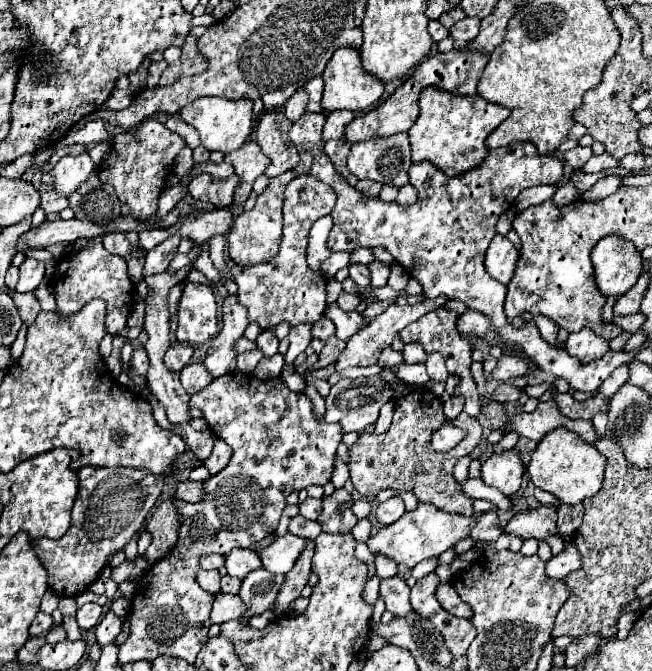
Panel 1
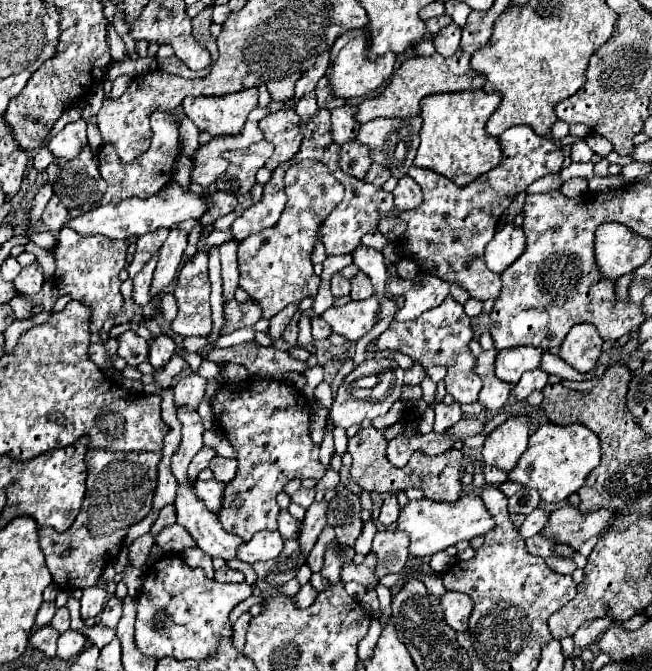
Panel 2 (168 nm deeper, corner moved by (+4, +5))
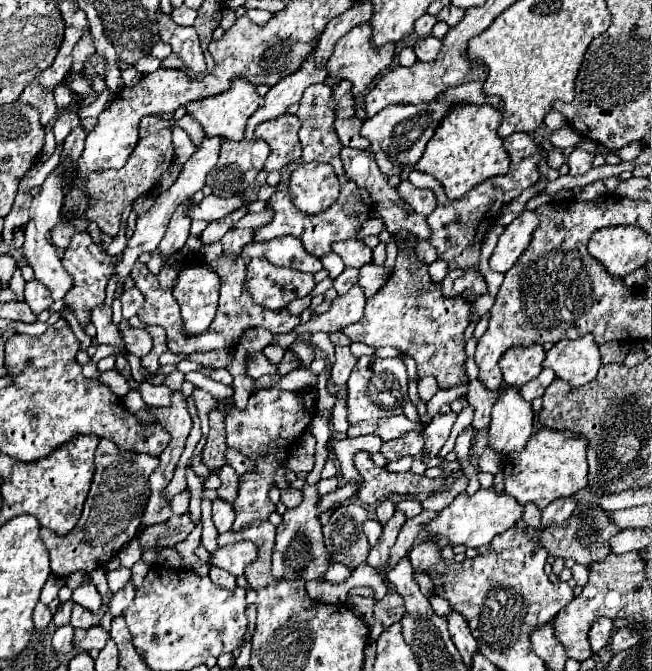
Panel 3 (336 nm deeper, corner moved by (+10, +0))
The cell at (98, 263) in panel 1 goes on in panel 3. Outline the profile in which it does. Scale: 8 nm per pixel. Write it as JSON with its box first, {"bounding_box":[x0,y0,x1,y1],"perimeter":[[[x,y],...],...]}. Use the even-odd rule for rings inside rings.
{"bounding_box":[62,232,122,328],"perimeter":[[[76,232],[72,238],[70,238],[70,244],[62,256],[62,266],[64,270],[72,276],[74,280],[74,288],[72,292],[68,292],[68,296],[64,296],[64,302],[66,306],[72,310],[72,314],[78,318],[80,326],[86,328],[90,324],[90,314],[92,314],[92,308],[104,304],[106,300],[106,284],[108,284],[108,278],[110,274],[114,272],[116,264],[120,262],[120,256],[122,254],[116,254],[116,256],[110,256],[106,254],[104,250],[100,250],[88,232]]]}

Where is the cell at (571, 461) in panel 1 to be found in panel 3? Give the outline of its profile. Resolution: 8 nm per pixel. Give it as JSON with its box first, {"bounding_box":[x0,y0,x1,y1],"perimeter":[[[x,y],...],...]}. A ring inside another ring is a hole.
{"bounding_box":[504,428,588,510],"perimeter":[[[540,428],[530,436],[526,448],[520,454],[506,456],[504,464],[504,492],[516,498],[520,504],[534,502],[540,510],[560,496],[574,496],[588,482],[588,440],[574,432],[554,432]]]}

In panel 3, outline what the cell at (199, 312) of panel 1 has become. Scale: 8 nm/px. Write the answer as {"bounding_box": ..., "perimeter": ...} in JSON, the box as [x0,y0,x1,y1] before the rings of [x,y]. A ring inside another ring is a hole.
{"bounding_box":[172,264,220,336],"perimeter":[[[188,264],[180,270],[172,294],[180,304],[186,336],[200,336],[200,332],[210,328],[218,308],[218,290],[220,278],[206,264]]]}

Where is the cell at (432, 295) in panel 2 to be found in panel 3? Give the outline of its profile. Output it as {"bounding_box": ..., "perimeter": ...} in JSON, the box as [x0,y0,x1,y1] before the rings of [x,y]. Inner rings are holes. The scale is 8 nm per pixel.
{"bounding_box":[442,268,486,296],"perimeter":[[[470,268],[470,270],[454,270],[450,272],[444,282],[442,282],[442,292],[444,296],[464,296],[466,292],[472,292],[476,296],[480,294],[486,294],[486,280],[480,278],[480,274],[476,272],[476,268]]]}

